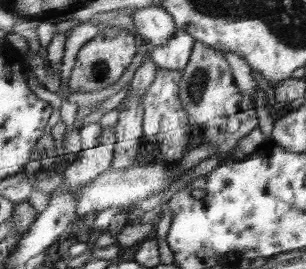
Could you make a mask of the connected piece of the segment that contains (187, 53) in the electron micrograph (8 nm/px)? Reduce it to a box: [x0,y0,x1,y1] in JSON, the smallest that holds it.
[149,29,196,71]

